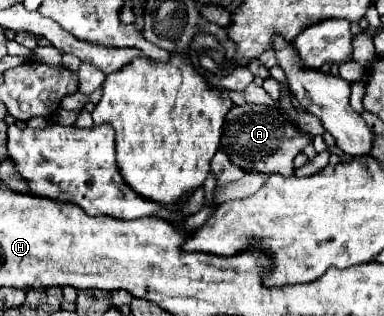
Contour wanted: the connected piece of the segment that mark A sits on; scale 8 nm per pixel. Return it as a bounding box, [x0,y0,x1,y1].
[221,105,311,175]

